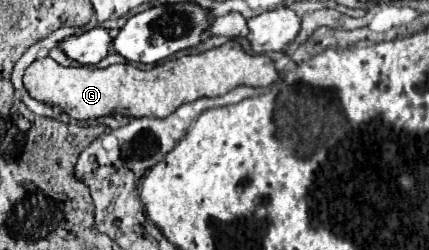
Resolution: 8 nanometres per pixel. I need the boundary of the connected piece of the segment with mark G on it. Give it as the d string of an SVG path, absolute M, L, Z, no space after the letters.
M228 40L226 44L200 54L186 54L160 62L150 70L140 70L132 64L112 64L108 68L64 68L46 56L36 60L26 70L24 88L34 100L58 106L66 116L74 120L96 120L112 114L132 118L164 118L186 102L194 102L204 96L222 96L238 86L266 88L276 78L278 72L272 58L266 54L246 54L238 42Z

